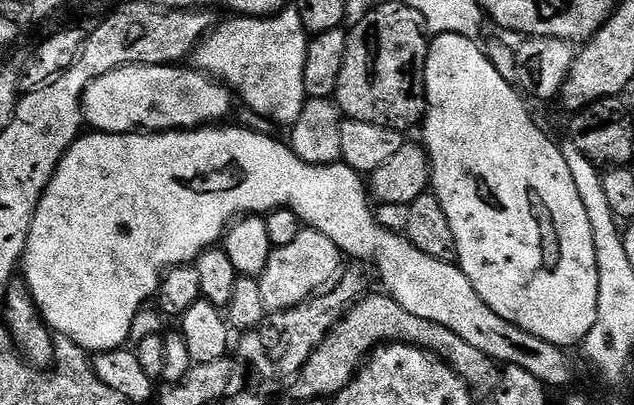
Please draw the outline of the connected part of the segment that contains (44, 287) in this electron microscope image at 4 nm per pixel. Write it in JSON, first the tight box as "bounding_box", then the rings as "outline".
{"bounding_box":[21,124,575,388],"outline":[[[231,124],[200,126],[197,130],[164,130],[162,134],[150,132],[136,132],[134,134],[87,132],[63,153],[57,172],[49,180],[49,184],[39,201],[37,212],[33,216],[29,240],[21,263],[22,281],[25,283],[28,292],[33,296],[35,307],[38,308],[40,316],[56,335],[73,340],[82,350],[88,352],[120,349],[126,343],[123,341],[130,336],[131,329],[135,326],[135,317],[138,316],[139,309],[150,298],[152,301],[158,295],[159,285],[163,282],[163,276],[167,271],[175,269],[176,266],[194,263],[196,258],[200,258],[206,250],[212,249],[226,235],[232,223],[244,216],[267,216],[270,210],[292,210],[303,221],[304,227],[329,236],[329,240],[333,240],[333,244],[337,244],[337,248],[343,251],[348,259],[360,258],[361,261],[367,262],[370,258],[375,258],[375,270],[379,273],[380,280],[383,281],[384,287],[382,286],[382,289],[393,300],[397,300],[397,304],[401,304],[401,308],[405,308],[405,312],[413,312],[413,316],[417,316],[421,320],[429,320],[433,324],[441,324],[445,328],[449,328],[449,332],[457,332],[457,336],[461,336],[461,340],[465,340],[465,344],[473,344],[473,348],[477,348],[477,352],[485,352],[485,356],[489,356],[497,364],[525,368],[525,372],[529,372],[529,376],[537,376],[537,380],[541,380],[543,385],[548,388],[570,384],[575,370],[571,367],[570,356],[567,355],[570,353],[565,352],[564,347],[549,344],[529,332],[509,324],[509,320],[501,320],[501,316],[497,316],[497,312],[493,312],[493,308],[489,308],[489,304],[485,304],[485,300],[481,300],[481,296],[477,296],[473,284],[469,284],[465,272],[460,270],[454,261],[425,256],[425,252],[421,252],[421,248],[417,248],[402,233],[387,230],[384,226],[380,226],[379,221],[375,219],[375,210],[373,209],[372,199],[369,197],[368,187],[361,175],[352,166],[346,164],[314,166],[298,158],[291,151],[291,147],[286,141],[278,142],[277,139],[270,138],[267,134],[258,134],[255,130],[246,130],[243,126],[227,125]]]}

